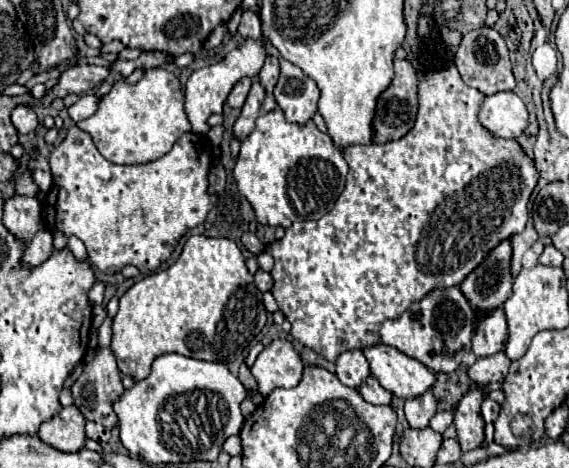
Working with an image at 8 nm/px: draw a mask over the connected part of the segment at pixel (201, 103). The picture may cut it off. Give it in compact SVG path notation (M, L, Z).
M245 40L245 44L241 48L235 48L233 52L229 52L221 62L207 66L207 68L201 68L201 70L195 70L189 76L189 80L185 84L185 112L187 112L187 118L191 122L191 130L195 134L207 134L209 132L207 118L211 114L221 114L225 98L229 96L229 92L237 84L237 80L241 80L243 76L253 78L259 74L259 68L263 66L265 56L267 54L263 50L263 40L259 40L259 42Z

